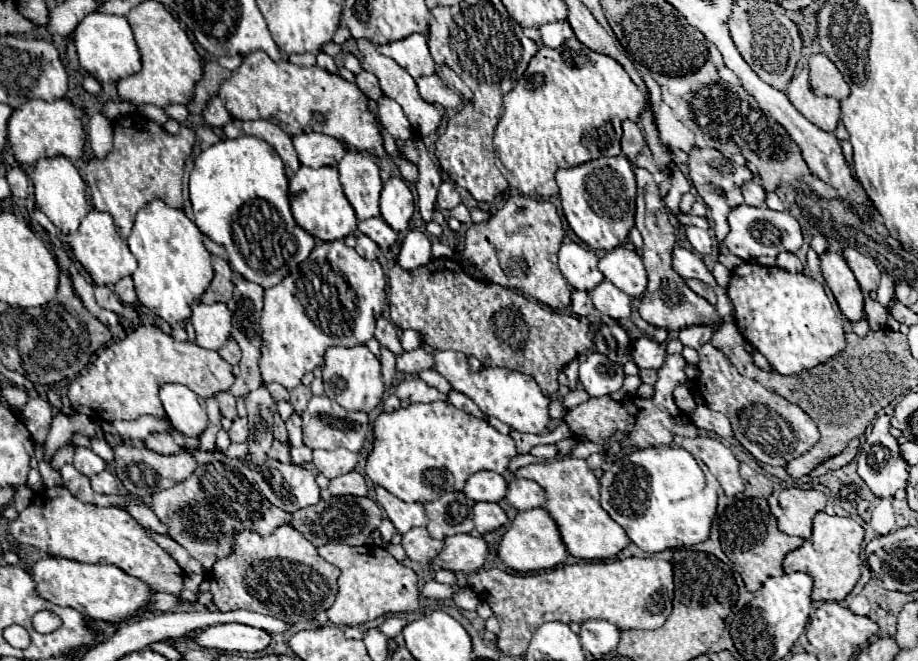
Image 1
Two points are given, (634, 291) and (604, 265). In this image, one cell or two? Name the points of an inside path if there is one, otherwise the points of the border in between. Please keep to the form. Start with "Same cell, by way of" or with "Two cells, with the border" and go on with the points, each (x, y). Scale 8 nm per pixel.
Same cell, by way of (620, 278)

